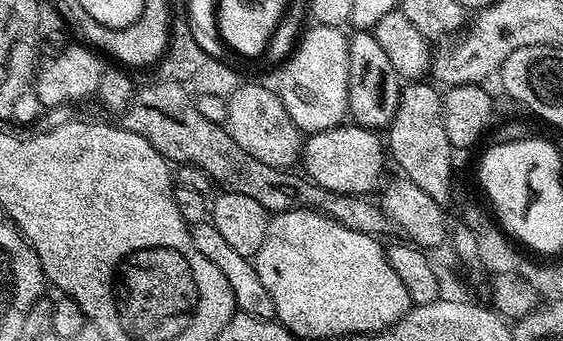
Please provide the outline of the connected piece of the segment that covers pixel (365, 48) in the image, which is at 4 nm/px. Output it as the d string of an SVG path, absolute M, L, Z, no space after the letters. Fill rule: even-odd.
M358 30L349 37L348 46L348 116L362 128L386 130L390 127L397 103L404 87L403 81L392 70L392 61L380 42L376 42L373 31ZM354 35L354 36L353 36Z

